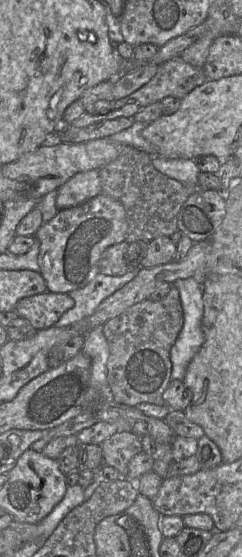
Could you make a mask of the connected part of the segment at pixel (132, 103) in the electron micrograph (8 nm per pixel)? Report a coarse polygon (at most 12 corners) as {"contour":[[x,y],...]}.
{"contour":[[177,56],[160,65],[129,96],[85,112],[69,126],[82,128],[132,118],[165,97],[182,99],[208,78]]}

